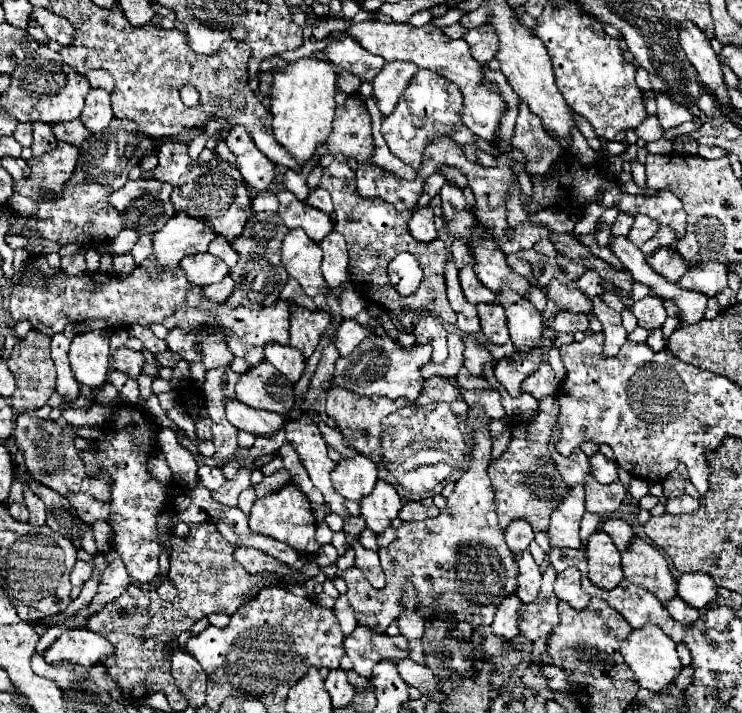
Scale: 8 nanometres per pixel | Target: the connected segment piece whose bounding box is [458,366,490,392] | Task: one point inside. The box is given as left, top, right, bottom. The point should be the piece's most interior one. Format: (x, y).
(470, 382)

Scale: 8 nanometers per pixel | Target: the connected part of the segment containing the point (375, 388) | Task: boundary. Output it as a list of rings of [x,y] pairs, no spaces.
[[[374,334],[374,336],[368,336],[368,340],[364,340],[364,344],[356,348],[356,352],[336,360],[336,372],[332,382],[360,396],[388,396],[390,400],[406,398],[414,402],[422,390],[420,366],[430,362],[430,354],[432,354],[432,348],[428,348],[428,344],[426,346],[414,344],[410,350],[404,350],[390,336]]]

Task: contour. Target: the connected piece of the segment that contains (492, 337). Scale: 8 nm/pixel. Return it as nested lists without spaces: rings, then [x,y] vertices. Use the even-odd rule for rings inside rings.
[[[480,304],[478,306],[478,316],[480,316],[482,334],[490,342],[502,346],[502,344],[506,344],[510,340],[504,308],[500,304]]]

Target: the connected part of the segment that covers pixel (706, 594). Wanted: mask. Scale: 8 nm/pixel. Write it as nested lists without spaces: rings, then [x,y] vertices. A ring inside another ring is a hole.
[[[706,572],[682,574],[678,578],[678,596],[694,608],[706,608],[710,600],[718,596],[718,586],[714,578]]]

